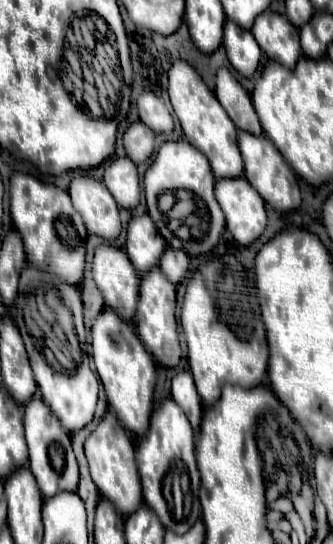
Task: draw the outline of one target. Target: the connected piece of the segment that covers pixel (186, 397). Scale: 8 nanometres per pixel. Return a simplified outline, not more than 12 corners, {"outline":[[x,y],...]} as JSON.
{"outline":[[188,370],[172,378],[172,400],[200,430],[202,404]]}

